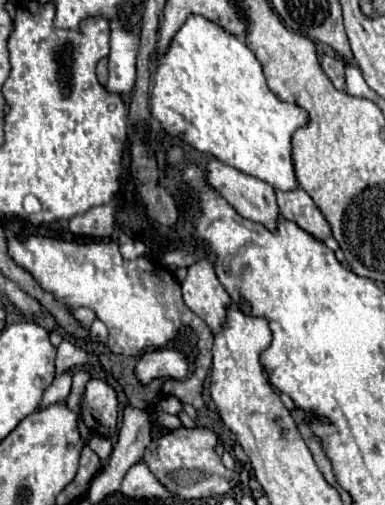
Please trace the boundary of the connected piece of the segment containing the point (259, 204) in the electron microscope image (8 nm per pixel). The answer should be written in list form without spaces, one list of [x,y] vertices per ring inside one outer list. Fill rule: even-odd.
[[[210,158],[208,160],[208,166],[206,166],[206,178],[208,182],[234,206],[234,210],[248,218],[248,220],[254,220],[254,222],[260,222],[264,224],[266,228],[276,228],[276,222],[280,218],[280,210],[278,210],[278,204],[276,204],[276,192],[272,190],[272,186],[268,186],[266,182],[258,180],[258,178],[252,178],[228,164],[222,164],[218,158]]]

